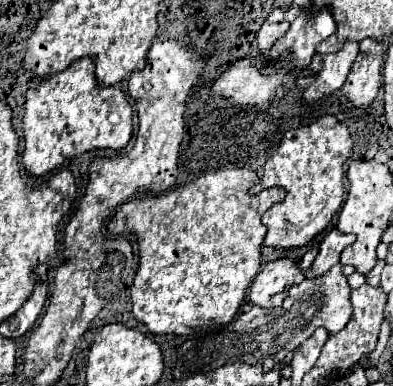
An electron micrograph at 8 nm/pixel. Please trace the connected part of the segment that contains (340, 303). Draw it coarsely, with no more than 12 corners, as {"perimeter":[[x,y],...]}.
{"perimeter":[[335,264],[307,296],[319,300],[303,336],[339,332],[353,314],[351,286]]}

